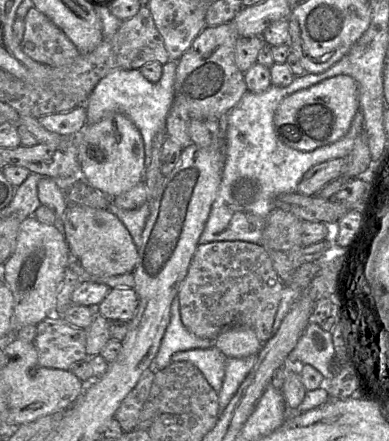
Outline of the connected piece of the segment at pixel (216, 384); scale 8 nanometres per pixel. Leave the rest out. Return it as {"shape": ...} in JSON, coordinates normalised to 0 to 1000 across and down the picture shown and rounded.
{"shape":[[[555,787],[460,796],[442,805],[445,821],[486,821],[506,832],[532,866],[560,891],[568,884],[581,807]]]}

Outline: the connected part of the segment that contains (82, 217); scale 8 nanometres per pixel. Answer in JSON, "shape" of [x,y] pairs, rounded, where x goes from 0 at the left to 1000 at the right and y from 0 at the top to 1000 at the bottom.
{"shape":[[[177,463],[162,483],[165,535],[183,585],[237,628],[339,619],[355,592],[355,565],[311,499],[278,474]]]}

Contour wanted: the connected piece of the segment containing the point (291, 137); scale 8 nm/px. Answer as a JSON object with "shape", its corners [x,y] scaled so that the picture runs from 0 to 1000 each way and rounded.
{"shape":[[[869,170],[733,220],[707,252],[704,295],[740,333],[794,345],[874,317],[895,299],[920,247],[918,186],[895,170]]]}

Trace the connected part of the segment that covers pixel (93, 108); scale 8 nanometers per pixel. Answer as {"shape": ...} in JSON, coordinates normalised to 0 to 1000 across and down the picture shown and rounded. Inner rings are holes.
{"shape":[[[434,136],[419,147],[416,172],[404,186],[380,184],[357,156],[285,161],[254,184],[221,229],[224,281],[242,281],[301,254],[324,261],[357,293],[370,320],[375,381],[370,415],[380,431],[383,460],[398,451],[424,404],[409,376],[391,370],[391,338],[396,311],[427,295],[427,268],[447,229],[452,154],[455,138]]]}

